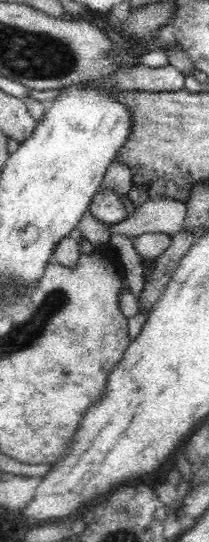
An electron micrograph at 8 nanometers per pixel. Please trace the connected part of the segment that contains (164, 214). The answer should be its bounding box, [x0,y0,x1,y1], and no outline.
[107,199,187,240]

